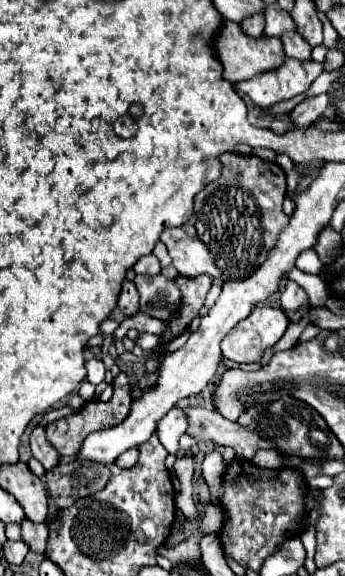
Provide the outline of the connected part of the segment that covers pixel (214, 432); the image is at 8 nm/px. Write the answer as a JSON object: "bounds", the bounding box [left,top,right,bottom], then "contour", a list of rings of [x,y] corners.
{"bounds":[183,407,273,461],"contour":[[[187,407],[183,411],[187,417],[187,435],[191,435],[197,443],[229,445],[235,449],[239,459],[247,459],[247,461],[251,461],[257,449],[273,447],[271,441],[261,439],[257,433],[241,427],[239,423],[227,421],[213,409]]]}

